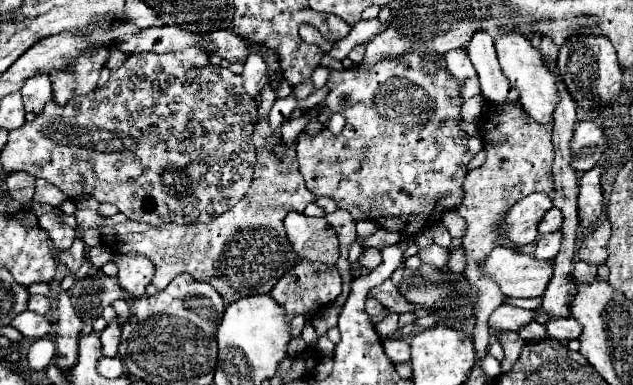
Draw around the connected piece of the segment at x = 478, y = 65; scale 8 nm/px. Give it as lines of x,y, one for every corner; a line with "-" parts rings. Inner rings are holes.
485,31
473,35
467,51
469,51
471,63
475,65
475,69
479,73
483,95
491,103
497,103
497,105
509,103
509,105
521,107
519,93
511,87
511,83
507,81
507,77
503,75
503,71
497,63
497,53
493,47
491,35
485,35

